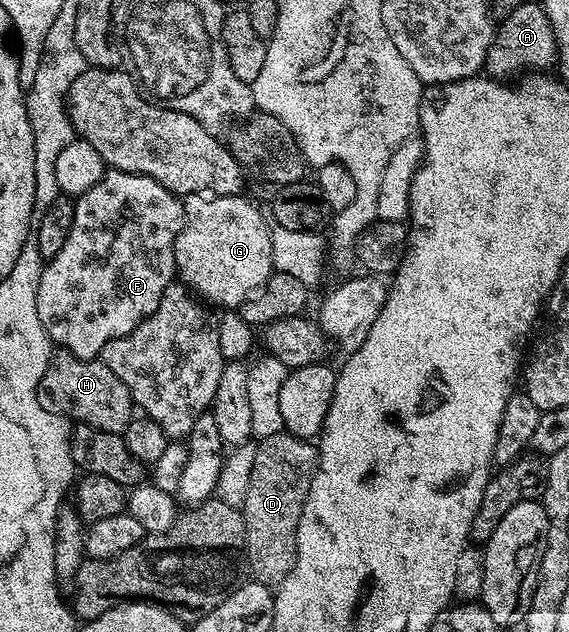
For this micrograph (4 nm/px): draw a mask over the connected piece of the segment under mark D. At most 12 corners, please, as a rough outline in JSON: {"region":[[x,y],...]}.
{"region":[[259,438],[242,507],[247,568],[279,587],[318,468],[311,440]]}

